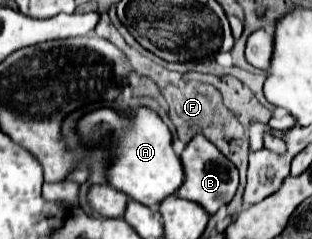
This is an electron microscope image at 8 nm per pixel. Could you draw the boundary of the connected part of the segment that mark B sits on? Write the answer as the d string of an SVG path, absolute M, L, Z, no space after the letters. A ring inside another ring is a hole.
M196 134L182 150L180 160L184 164L184 184L176 196L200 204L208 214L214 214L220 204L228 204L238 188L238 168L212 144L206 136Z

